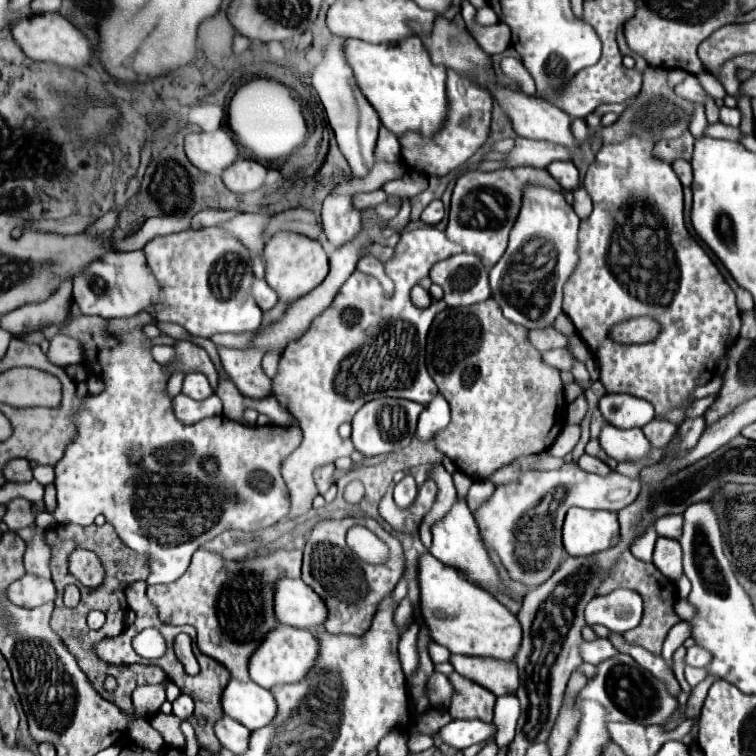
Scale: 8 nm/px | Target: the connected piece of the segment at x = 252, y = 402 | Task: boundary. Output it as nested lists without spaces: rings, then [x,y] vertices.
[[[244,396],[244,406],[254,408],[260,414],[266,414],[278,426],[286,426],[292,420],[292,414],[274,396],[266,396],[266,398],[246,398]]]

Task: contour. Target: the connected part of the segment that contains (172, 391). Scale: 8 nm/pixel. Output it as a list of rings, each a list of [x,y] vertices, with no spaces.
[[[176,372],[176,376],[170,376],[168,386],[166,386],[166,394],[168,394],[170,398],[174,398],[174,396],[178,396],[178,394],[180,394],[182,380],[184,380],[184,374],[182,374],[182,372]]]

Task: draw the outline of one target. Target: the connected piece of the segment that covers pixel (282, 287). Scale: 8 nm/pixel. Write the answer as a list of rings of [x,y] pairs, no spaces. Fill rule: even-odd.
[[[278,232],[272,236],[264,248],[266,262],[266,282],[278,294],[278,300],[284,304],[292,304],[298,298],[312,292],[328,274],[328,256],[318,240],[294,234],[294,232]]]

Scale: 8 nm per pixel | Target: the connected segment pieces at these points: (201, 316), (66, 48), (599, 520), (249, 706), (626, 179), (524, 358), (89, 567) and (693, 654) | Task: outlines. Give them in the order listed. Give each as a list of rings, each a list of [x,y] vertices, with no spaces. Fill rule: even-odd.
[[[202,228],[202,230],[184,230],[168,236],[156,236],[144,246],[144,254],[156,282],[160,284],[158,302],[162,304],[162,310],[156,312],[158,322],[180,324],[192,336],[204,336],[204,338],[218,332],[244,334],[260,328],[262,310],[250,296],[250,284],[254,280],[250,268],[250,254],[232,234],[220,232],[220,228]]]
[[[40,14],[18,20],[12,26],[12,36],[22,46],[24,54],[28,54],[32,60],[52,62],[66,68],[78,68],[78,66],[88,66],[92,58],[92,48],[88,38],[60,14]]]
[[[570,508],[564,520],[562,538],[570,556],[594,556],[604,552],[620,540],[616,512]]]
[[[230,680],[228,686],[224,688],[222,708],[224,708],[224,712],[230,718],[238,720],[240,724],[244,724],[252,732],[268,726],[276,718],[276,712],[278,712],[278,704],[276,704],[276,700],[274,700],[274,696],[272,696],[270,690],[264,690],[258,684],[254,684],[254,682],[244,684],[244,682],[238,682],[238,680]]]
[[[630,134],[622,142],[602,144],[582,186],[594,202],[594,210],[580,224],[580,260],[564,288],[564,312],[600,362],[600,382],[604,388],[608,392],[628,392],[646,398],[654,404],[656,418],[662,418],[670,408],[684,404],[696,386],[714,378],[716,360],[724,356],[728,346],[738,338],[740,310],[734,292],[706,250],[686,230],[682,216],[682,184],[672,166],[654,156],[652,140]],[[642,314],[648,314],[662,324],[662,332],[654,342],[624,346],[608,338],[614,324]]]
[[[494,298],[464,308],[442,310],[436,314],[428,332],[428,372],[452,410],[450,424],[434,436],[434,444],[454,462],[460,472],[470,478],[488,480],[496,470],[512,464],[516,458],[544,452],[562,428],[566,402],[560,372],[542,360],[540,352],[528,344],[526,334],[528,330],[524,326],[512,324],[502,316]]]
[[[76,550],[76,552],[72,552],[70,572],[84,586],[90,586],[90,588],[96,588],[98,584],[102,584],[102,578],[104,578],[104,568],[98,562],[98,556],[94,552],[90,552],[90,550]]]
[[[692,646],[692,648],[688,648],[688,654],[686,654],[686,664],[688,666],[706,666],[706,664],[710,664],[710,658],[712,654],[710,652],[706,652],[706,648],[702,648],[702,646]]]

